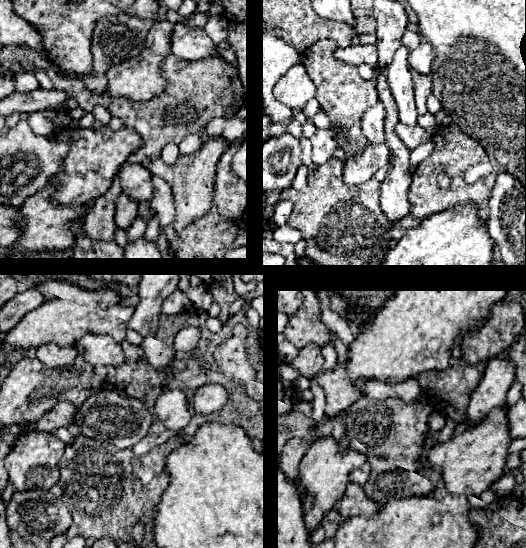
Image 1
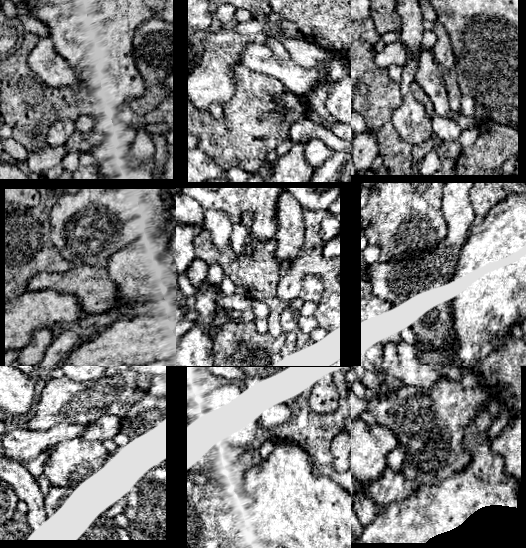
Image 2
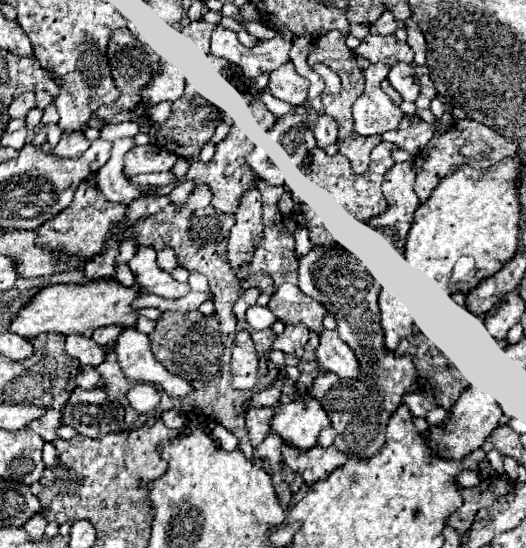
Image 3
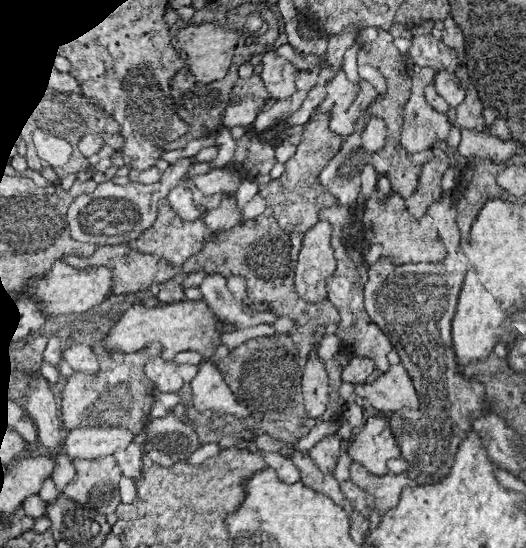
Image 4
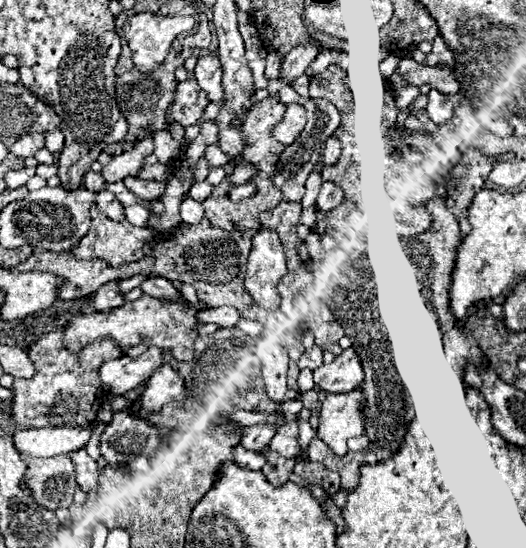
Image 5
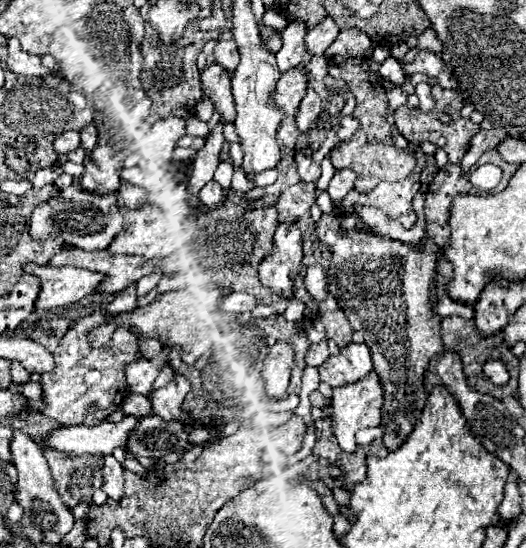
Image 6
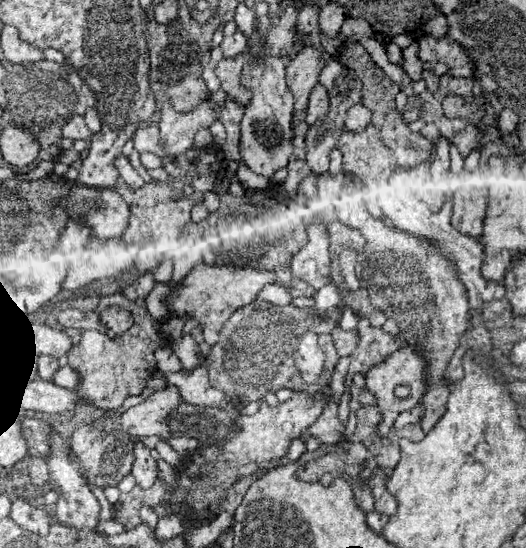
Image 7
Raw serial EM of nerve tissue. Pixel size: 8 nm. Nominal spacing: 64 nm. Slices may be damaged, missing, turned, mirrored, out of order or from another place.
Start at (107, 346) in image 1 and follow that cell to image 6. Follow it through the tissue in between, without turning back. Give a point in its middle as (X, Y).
(141, 375)

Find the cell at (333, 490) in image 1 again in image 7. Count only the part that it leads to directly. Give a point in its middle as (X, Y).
(406, 368)

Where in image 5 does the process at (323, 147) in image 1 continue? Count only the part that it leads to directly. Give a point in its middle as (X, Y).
(332, 150)

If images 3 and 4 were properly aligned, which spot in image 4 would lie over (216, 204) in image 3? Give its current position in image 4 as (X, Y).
(279, 228)

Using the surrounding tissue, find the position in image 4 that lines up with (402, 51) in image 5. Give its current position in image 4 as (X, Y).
(420, 29)

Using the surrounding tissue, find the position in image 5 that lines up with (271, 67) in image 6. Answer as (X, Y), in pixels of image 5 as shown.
(255, 83)

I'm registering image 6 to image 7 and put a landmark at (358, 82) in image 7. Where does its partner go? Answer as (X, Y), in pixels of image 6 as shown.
(353, 92)

